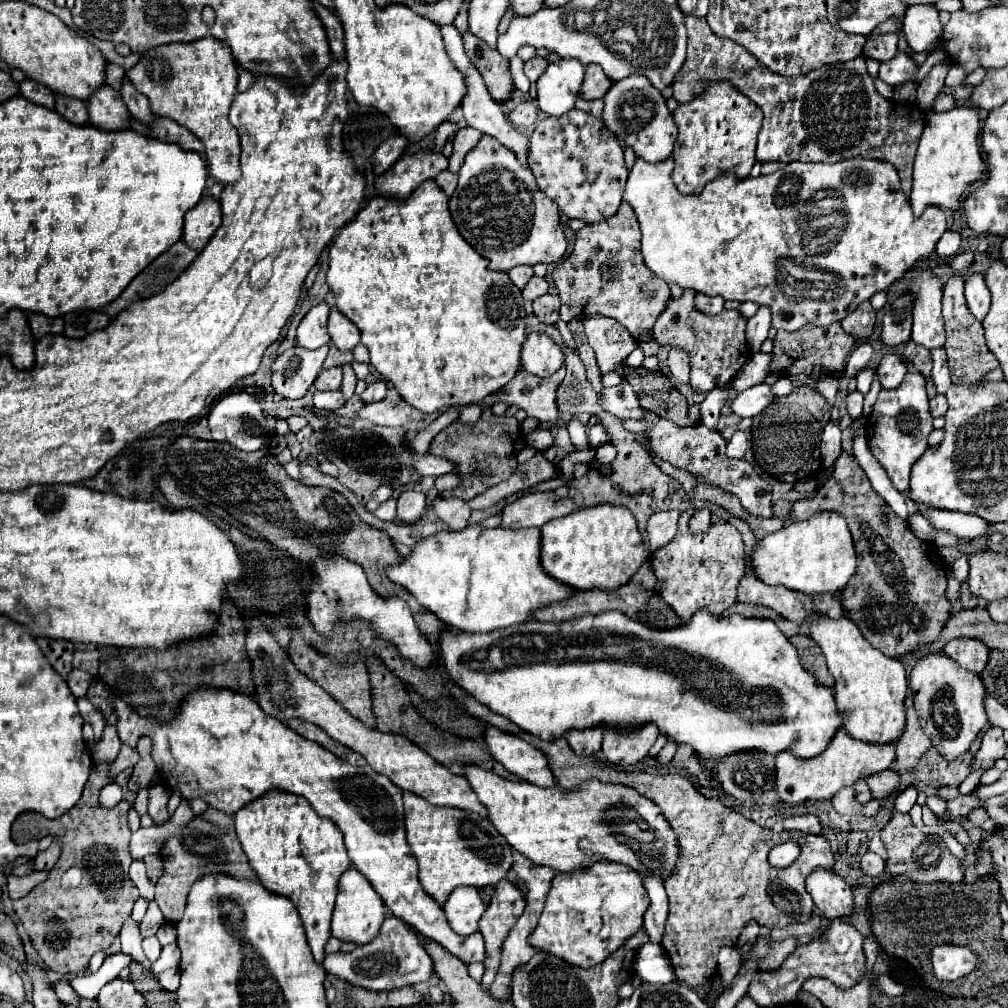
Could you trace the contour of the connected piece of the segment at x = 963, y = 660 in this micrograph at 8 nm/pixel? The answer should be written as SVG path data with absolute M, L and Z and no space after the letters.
M952 638L950 642L944 644L942 652L956 660L962 668L976 674L980 674L986 668L990 654L990 650L980 640L974 638Z

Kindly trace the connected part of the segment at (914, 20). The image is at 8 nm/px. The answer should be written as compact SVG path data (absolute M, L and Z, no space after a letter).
M914 4L908 8L902 32L908 46L914 52L924 52L930 44L938 44L942 38L942 24L938 10L932 4Z

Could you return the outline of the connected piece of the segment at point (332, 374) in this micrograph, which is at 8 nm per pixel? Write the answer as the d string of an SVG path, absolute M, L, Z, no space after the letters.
M330 368L330 370L322 370L320 376L314 382L314 388L324 392L324 390L338 390L342 382L342 370L340 368Z

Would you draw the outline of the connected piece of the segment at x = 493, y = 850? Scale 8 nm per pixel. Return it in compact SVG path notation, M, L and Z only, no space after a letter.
M404 792L404 812L408 844L420 868L420 884L438 904L444 904L458 886L496 886L512 868L512 848L490 820L466 810L432 806L410 792Z

